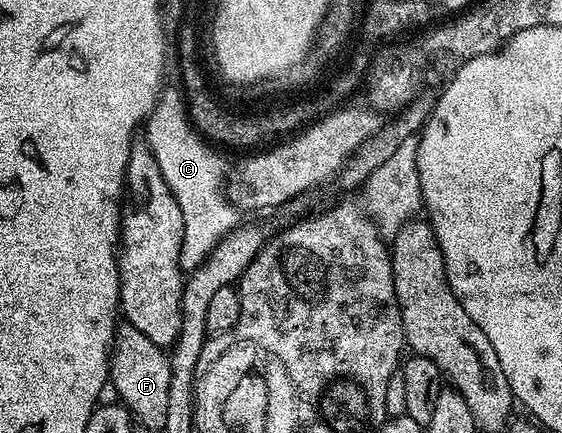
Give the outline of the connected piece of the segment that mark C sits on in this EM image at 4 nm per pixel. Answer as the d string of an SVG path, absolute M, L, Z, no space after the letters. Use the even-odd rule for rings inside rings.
M165 87L152 115L146 121L146 143L162 170L162 178L182 210L182 254L180 267L184 270L198 268L218 246L228 232L237 227L238 209L228 199L226 168L221 153L205 140L188 116L186 97L179 87Z

